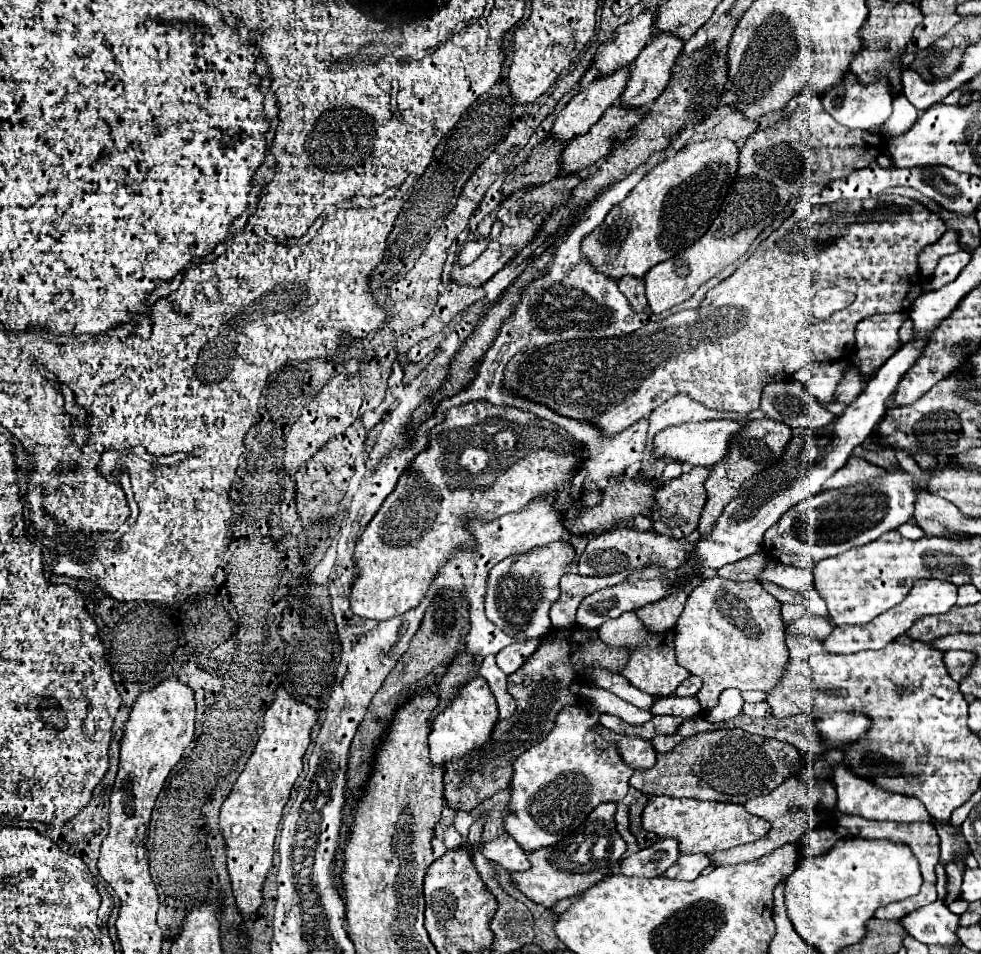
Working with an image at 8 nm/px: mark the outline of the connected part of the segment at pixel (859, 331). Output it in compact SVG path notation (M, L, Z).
M900 312L900 314L874 314L870 318L864 318L856 326L856 344L854 344L852 360L862 368L862 372L866 372L866 378L870 378L900 348L898 328L902 326L902 322L906 319L908 319L906 312Z

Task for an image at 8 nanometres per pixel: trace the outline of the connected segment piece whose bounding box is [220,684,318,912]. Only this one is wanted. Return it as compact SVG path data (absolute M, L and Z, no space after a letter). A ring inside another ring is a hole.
M280 684L264 714L264 732L258 738L230 796L222 804L220 828L226 838L228 872L240 912L256 912L262 904L262 882L272 866L276 828L282 818L284 804L290 798L290 790L302 772L302 756L310 744L310 732L316 720L318 712L292 698Z

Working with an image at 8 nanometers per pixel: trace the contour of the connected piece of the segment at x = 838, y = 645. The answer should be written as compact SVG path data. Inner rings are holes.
M938 578L916 580L912 590L908 592L906 600L902 600L902 604L890 608L890 612L884 612L882 616L876 616L870 624L850 626L850 628L834 628L834 632L824 640L824 648L830 654L844 654L844 656L856 654L856 652L866 650L866 648L884 648L888 642L896 640L900 634L904 634L914 624L914 620L918 620L920 616L944 614L954 604L956 604L956 586L952 582L938 580Z

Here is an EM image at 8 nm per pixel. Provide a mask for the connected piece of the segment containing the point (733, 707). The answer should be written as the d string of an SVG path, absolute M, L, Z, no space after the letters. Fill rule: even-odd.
M724 690L720 694L720 700L718 700L718 706L712 708L708 712L708 722L722 722L722 720L730 720L734 716L738 716L742 712L742 706L744 706L744 700L740 698L740 690Z

